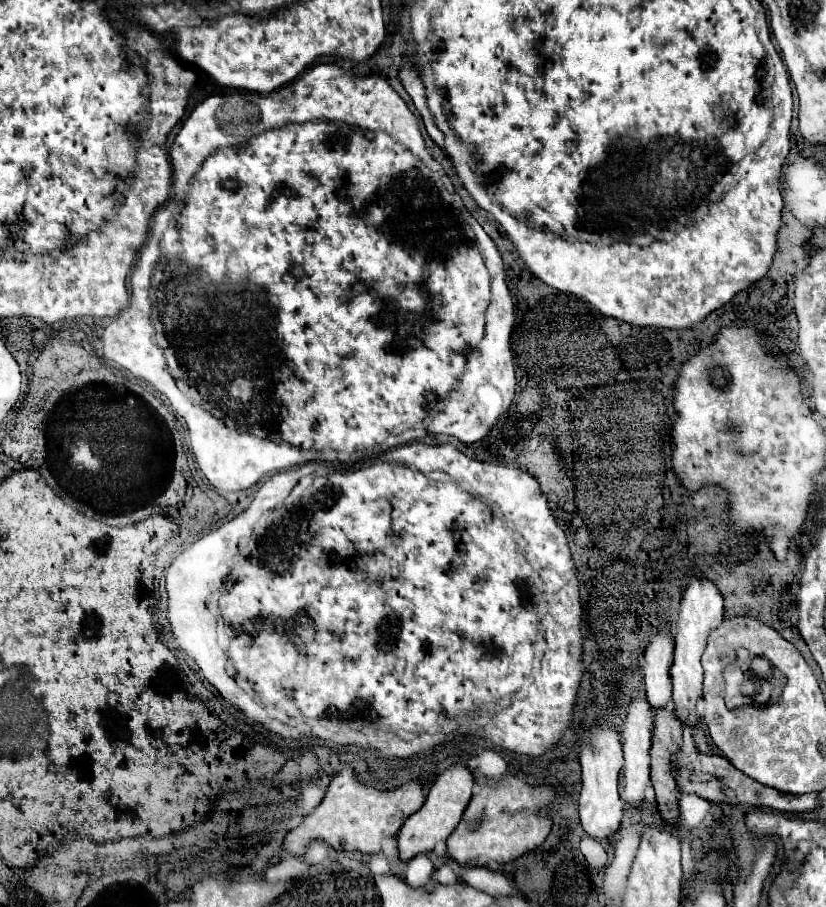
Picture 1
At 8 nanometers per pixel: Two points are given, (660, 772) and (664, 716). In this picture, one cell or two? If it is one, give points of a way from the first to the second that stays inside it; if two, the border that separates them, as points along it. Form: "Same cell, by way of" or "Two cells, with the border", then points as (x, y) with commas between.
Same cell, by way of (658, 761)

